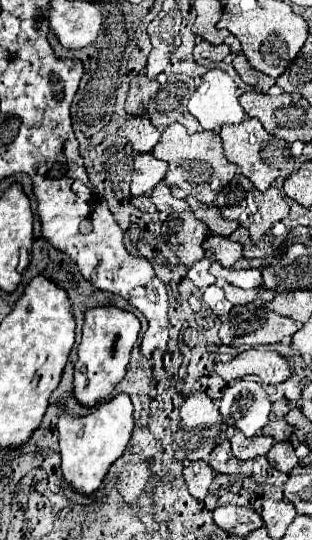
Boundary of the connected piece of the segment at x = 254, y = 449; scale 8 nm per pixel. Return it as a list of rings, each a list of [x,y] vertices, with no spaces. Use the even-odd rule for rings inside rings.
[[[238,429],[234,431],[232,439],[232,453],[246,461],[246,459],[252,459],[252,457],[258,457],[258,455],[266,455],[270,451],[270,447],[274,445],[274,439],[270,435],[258,435],[258,437],[246,437],[244,433],[238,433]]]

